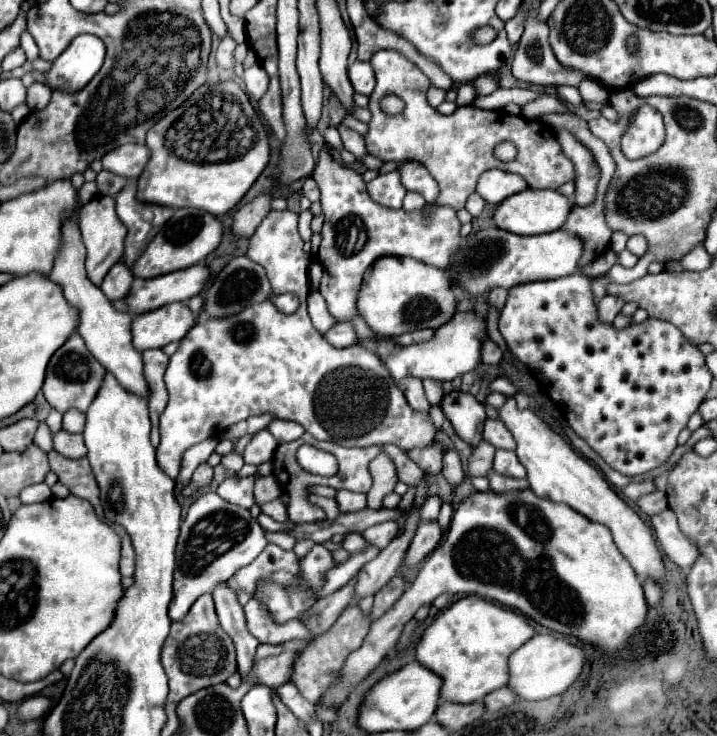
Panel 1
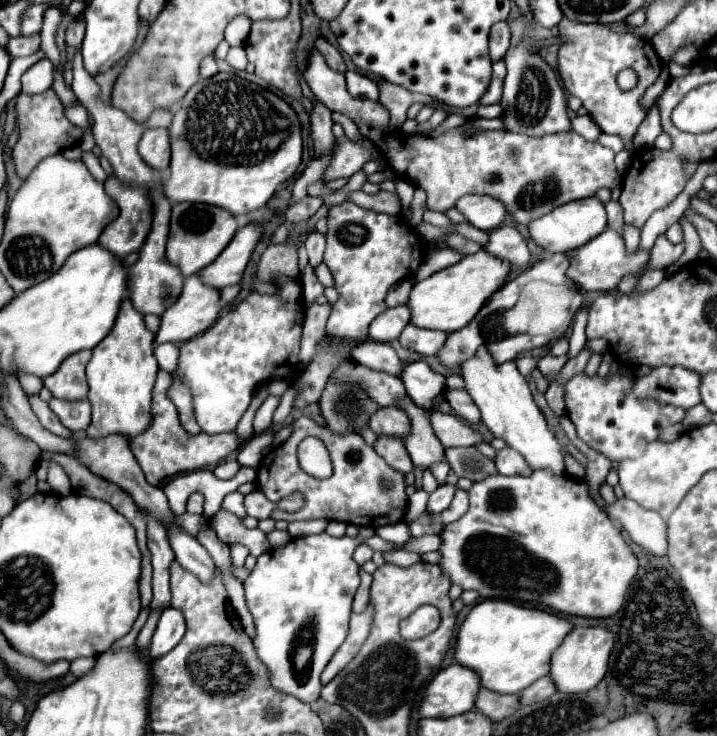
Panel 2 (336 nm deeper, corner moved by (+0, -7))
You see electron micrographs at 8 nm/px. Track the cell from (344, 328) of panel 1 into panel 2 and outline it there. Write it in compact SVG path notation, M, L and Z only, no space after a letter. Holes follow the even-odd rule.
M406 306L388 308L386 312L382 312L382 316L374 320L374 324L370 324L368 338L374 342L390 342L400 336L408 320L410 320L410 310Z

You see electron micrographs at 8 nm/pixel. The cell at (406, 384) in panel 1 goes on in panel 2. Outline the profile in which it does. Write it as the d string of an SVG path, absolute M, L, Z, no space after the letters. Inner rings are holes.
M362 342L354 352L352 358L366 368L380 370L392 376L402 376L404 362L398 358L396 350L390 344L382 342Z

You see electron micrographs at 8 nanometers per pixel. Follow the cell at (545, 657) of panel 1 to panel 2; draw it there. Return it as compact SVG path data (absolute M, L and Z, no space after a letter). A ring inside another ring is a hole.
M574 628L550 658L550 678L554 680L558 692L588 692L594 688L608 670L612 646L614 638L604 628Z

